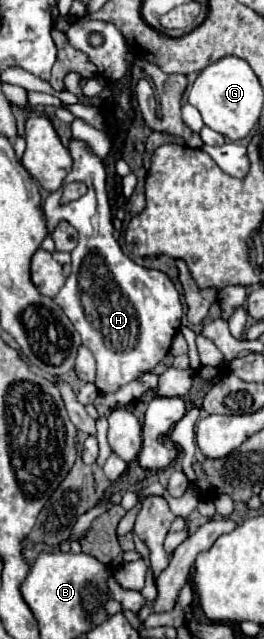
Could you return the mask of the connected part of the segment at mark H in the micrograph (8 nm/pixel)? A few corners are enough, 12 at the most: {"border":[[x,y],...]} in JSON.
{"border":[[70,143],[49,233],[78,231],[54,301],[96,357],[98,391],[152,371],[184,311],[116,243],[103,160]]}

